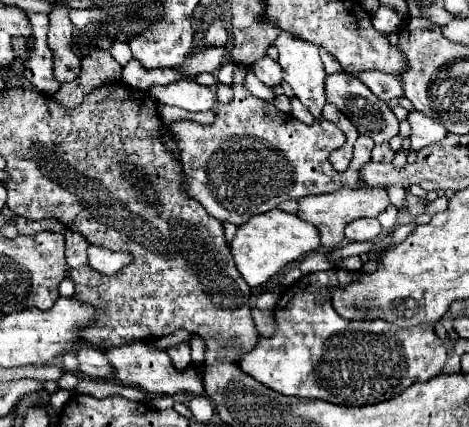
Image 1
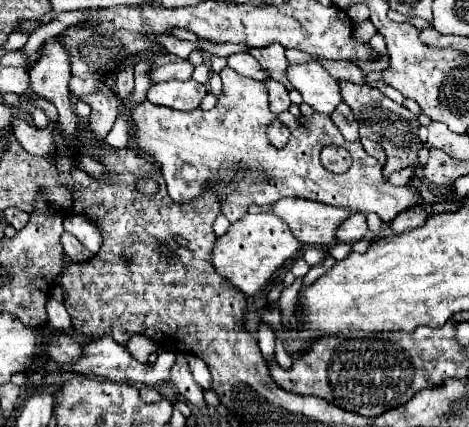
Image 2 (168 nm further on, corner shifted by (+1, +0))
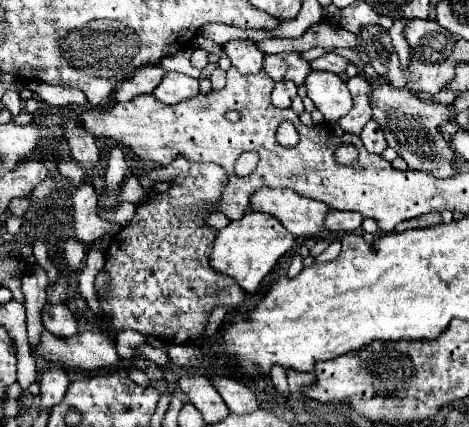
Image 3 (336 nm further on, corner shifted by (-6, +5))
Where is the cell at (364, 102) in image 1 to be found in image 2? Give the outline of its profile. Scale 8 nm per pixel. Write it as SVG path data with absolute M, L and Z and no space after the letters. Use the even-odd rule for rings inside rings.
M338 82L338 86L340 86L342 100L350 106L350 110L354 112L354 118L360 126L360 138L370 138L386 150L388 162L382 170L384 176L390 176L392 172L414 164L418 150L424 146L422 140L416 134L418 126L420 126L416 122L416 116L412 112L408 112L404 106L392 102L388 96L384 96L374 86L358 86L358 84L352 84L352 82Z

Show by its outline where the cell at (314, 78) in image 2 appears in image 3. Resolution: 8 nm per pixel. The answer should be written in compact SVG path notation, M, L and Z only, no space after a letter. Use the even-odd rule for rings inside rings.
M311 71L305 81L307 97L315 103L315 107L323 113L325 121L335 123L343 115L347 115L353 107L353 97L345 85L345 81L339 79L339 75L323 73L323 71Z

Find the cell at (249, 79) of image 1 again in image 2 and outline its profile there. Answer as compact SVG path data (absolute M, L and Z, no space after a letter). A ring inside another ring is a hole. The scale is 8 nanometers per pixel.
M264 80L264 86L268 88L268 96L270 96L270 110L276 114L288 110L290 100L288 100L288 92L284 88L284 84L276 82L276 80Z

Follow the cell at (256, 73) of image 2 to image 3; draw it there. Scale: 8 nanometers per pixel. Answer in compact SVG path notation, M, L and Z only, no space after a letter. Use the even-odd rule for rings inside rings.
M251 39L227 41L227 43L221 45L221 49L231 59L231 65L237 67L239 73L243 73L243 75L259 73L263 69L263 57L265 57L265 53Z

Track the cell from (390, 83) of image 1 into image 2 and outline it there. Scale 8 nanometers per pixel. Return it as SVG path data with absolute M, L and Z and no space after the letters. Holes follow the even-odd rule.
M320 60L320 64L336 80L346 80L346 82L362 84L362 86L368 84L366 82L366 72L360 66L356 66L354 62L346 62L346 60Z

